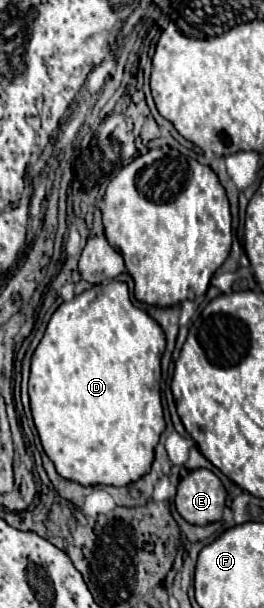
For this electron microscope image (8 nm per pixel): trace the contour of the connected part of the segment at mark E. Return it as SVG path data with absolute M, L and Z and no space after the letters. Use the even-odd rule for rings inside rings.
M209 469L189 471L177 487L175 507L191 525L207 525L219 521L225 509L225 487Z

